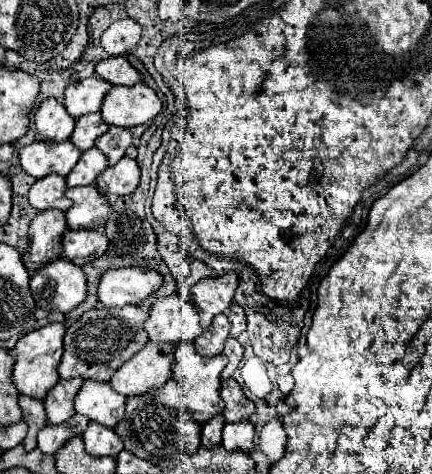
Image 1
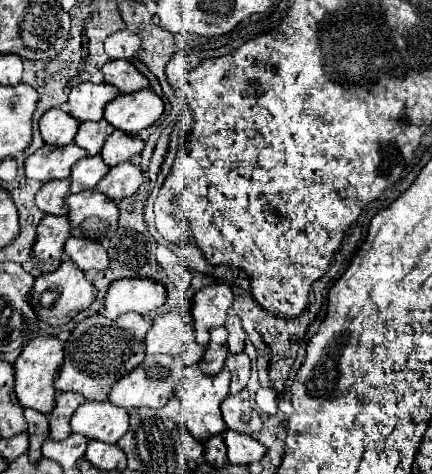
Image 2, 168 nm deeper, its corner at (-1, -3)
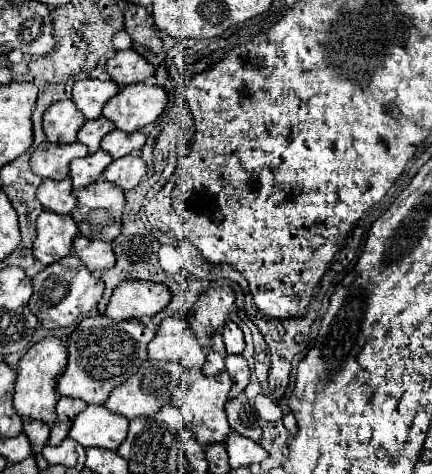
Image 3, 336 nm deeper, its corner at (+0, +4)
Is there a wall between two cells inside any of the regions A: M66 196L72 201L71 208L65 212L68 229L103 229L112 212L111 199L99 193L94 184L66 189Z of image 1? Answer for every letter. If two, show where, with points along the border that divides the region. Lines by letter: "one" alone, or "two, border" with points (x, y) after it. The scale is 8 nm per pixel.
A: one

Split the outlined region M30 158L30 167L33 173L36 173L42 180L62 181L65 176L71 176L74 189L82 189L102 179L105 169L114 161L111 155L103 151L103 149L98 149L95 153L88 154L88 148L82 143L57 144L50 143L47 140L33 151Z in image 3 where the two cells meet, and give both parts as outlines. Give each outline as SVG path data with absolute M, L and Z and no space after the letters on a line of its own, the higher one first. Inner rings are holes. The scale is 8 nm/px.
M45 140L33 151L30 167L42 180L62 181L65 176L69 176L71 160L87 155L88 148L82 143L57 144Z
M98 149L87 157L71 160L69 176L74 189L82 189L102 179L102 174L112 161L114 159L103 149Z

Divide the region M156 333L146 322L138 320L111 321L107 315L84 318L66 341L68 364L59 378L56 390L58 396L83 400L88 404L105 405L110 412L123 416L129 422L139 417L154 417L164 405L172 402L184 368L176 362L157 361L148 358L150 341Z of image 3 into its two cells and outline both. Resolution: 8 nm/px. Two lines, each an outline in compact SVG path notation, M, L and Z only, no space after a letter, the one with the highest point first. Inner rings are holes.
M105 314L84 318L66 341L68 364L56 385L58 396L83 400L88 404L105 404L113 389L124 385L144 365L144 361L148 358L147 347L155 335L146 322L138 320L116 322L111 321Z
M147 358L135 375L130 377L124 385L113 389L108 401L104 404L105 408L110 412L117 413L117 416L125 417L129 422L139 417L154 417L164 408L164 405L172 402L173 393L177 390L183 373L184 368L176 362Z

